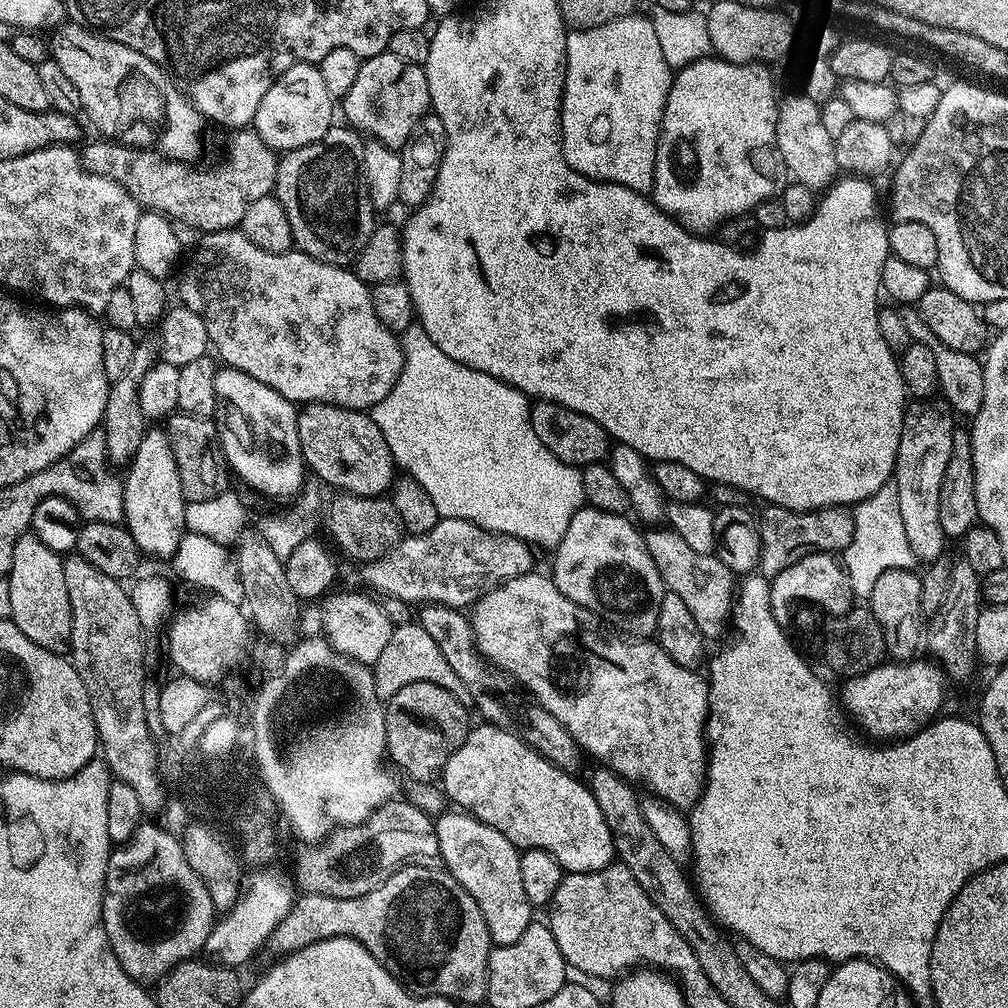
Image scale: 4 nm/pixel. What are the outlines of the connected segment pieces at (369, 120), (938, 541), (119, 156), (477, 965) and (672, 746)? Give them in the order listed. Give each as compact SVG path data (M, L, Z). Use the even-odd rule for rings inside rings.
M387 51L367 57L361 63L354 86L350 86L342 98L344 116L349 120L345 121L353 129L397 150L404 147L406 138L410 138L410 130L418 126L420 119L429 115L431 102L430 86L423 67L402 62L402 58L394 58L394 54Z
M930 400L909 405L904 414L902 438L899 439L898 454L893 479L898 490L898 508L902 526L905 527L906 542L917 561L929 564L945 553L948 537L939 521L938 503L942 478L953 450L953 434L956 425L954 414L947 405Z
M250 128L241 129L237 131L233 136L235 136L226 152L224 162L220 163L214 168L196 168L200 166L193 166L188 162L181 162L178 160L167 160L166 157L161 156L159 152L155 150L147 150L145 148L131 148L128 144L122 144L115 140L109 140L107 138L96 138L93 144L88 144L83 149L79 149L78 155L80 158L80 165L84 167L90 174L98 174L102 178L110 178L110 182L118 182L118 186L122 186L122 190L126 190L126 194L130 194L130 198L134 198L137 204L140 205L141 209L147 210L149 212L161 212L163 216L168 217L169 220L175 222L177 225L185 224L188 228L197 228L197 233L203 234L206 232L221 232L224 229L235 229L240 220L246 212L246 207L250 206L251 202L256 202L258 198L271 195L271 192L275 189L276 178L277 178L277 166L279 164L277 155L275 152L266 146L262 142L261 138L257 133Z
M443 867L400 868L393 876L386 878L382 886L358 898L330 898L313 892L301 895L293 903L286 918L282 918L282 922L278 922L272 932L270 948L272 946L274 951L282 952L278 954L289 954L339 936L357 940L393 978L417 993L446 996L461 1005L485 1003L488 991L488 956L494 947L490 930L486 930L478 902L474 902L474 898L470 898L470 894L466 894L466 890L462 890L459 882Z
M533 570L527 572L525 576L519 576L513 580L507 580L505 584L500 584L496 588L491 588L486 595L481 596L476 601L470 612L470 621L472 624L472 634L476 639L476 651L489 665L491 663L496 668L501 668L504 672L509 672L518 683L524 684L524 688L529 692L529 697L534 698L535 703L544 707L547 712L554 714L558 722L568 729L568 732L574 739L580 743L589 757L592 756L603 767L611 768L619 776L633 785L641 786L645 784L647 791L651 795L661 799L665 804L671 804L672 807L681 810L691 809L692 805L699 800L704 792L706 783L706 729L708 727L708 699L710 697L710 684L707 679L704 680L699 675L699 671L683 668L674 662L660 649L660 645L655 642L629 642L624 640L611 640L610 637L604 636L601 621L590 610L570 602L562 590L558 590L555 580L551 575L544 574L539 576L539 571Z

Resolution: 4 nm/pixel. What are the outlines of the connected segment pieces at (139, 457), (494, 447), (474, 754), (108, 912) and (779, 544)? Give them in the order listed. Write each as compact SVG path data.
M152 426L145 431L142 446L127 465L128 476L124 481L124 518L129 534L145 557L157 556L167 561L178 550L178 542L184 537L184 508L186 501L178 466L168 445L168 433L163 427Z
M418 322L402 334L402 347L404 368L400 377L390 394L370 410L372 420L382 430L382 438L386 438L386 446L390 446L397 469L405 468L405 473L430 494L441 518L469 520L491 532L556 549L566 534L566 526L570 526L570 518L585 507L584 473L577 465L554 458L542 446L538 434L534 434L529 397L498 378L490 378L490 374L482 374L482 370L454 362L450 354L442 354Z
M487 722L477 725L469 731L461 748L452 751L442 773L442 791L451 803L452 800L456 803L453 805L457 809L486 826L494 826L494 830L498 830L498 834L506 837L515 848L546 850L546 854L556 859L565 873L597 872L617 859L610 826L606 826L606 818L602 818L602 810L598 810L591 787L585 781L583 784L583 779L542 758L508 729Z
M142 822L126 843L113 847L108 855L102 918L106 938L122 970L126 970L130 978L148 986L163 980L168 971L183 960L193 959L203 949L206 938L210 938L210 930L218 916L202 878L190 870L190 862L186 862L186 854L182 854L177 833L159 828L156 822Z
M768 506L763 510L765 512L759 513L758 516L760 525L760 566L758 572L761 576L771 578L782 574L782 570L786 570L786 566L794 566L794 562L798 562L815 552L843 553L854 538L854 518L852 512L844 506L815 508L813 512L795 512L789 508L777 508L775 506Z

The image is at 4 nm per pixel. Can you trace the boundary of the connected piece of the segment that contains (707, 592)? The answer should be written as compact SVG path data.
M667 526L645 531L644 541L646 550L650 550L650 558L654 558L654 566L658 566L665 589L678 594L678 598L686 602L690 614L694 614L694 622L698 622L698 630L702 630L705 638L712 638L716 627L727 618L728 611L733 611L734 573L716 555L698 554L698 550L686 546L686 541L678 538L678 534Z

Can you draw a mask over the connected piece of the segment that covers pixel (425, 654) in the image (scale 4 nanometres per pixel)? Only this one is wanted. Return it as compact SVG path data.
M419 622L411 624L398 624L393 627L390 634L390 642L386 642L386 647L378 658L376 664L371 665L373 686L377 698L381 702L387 702L391 696L398 694L402 686L410 686L414 682L430 682L434 686L442 686L462 705L471 705L470 690L466 690L466 682L454 674L450 662L446 662L446 657L442 655L442 650L438 650L438 645L422 630Z

